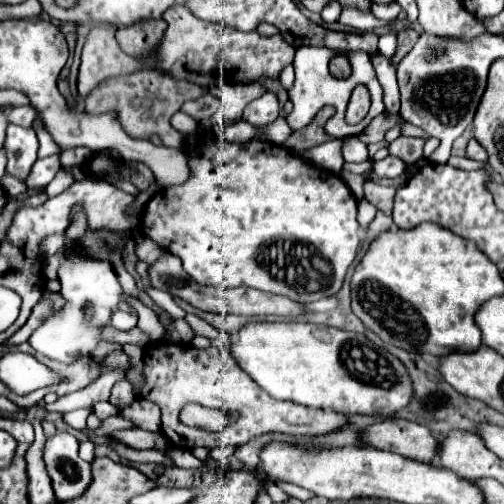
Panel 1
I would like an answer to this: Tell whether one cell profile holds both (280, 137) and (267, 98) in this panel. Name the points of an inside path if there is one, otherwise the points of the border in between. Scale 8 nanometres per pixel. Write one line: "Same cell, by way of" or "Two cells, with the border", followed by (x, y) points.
Two cells, with the border (269, 140), (269, 137), (266, 134), (266, 129), (272, 123), (274, 123), (274, 121), (276, 121), (276, 119), (278, 119), (280, 115), (282, 115)

